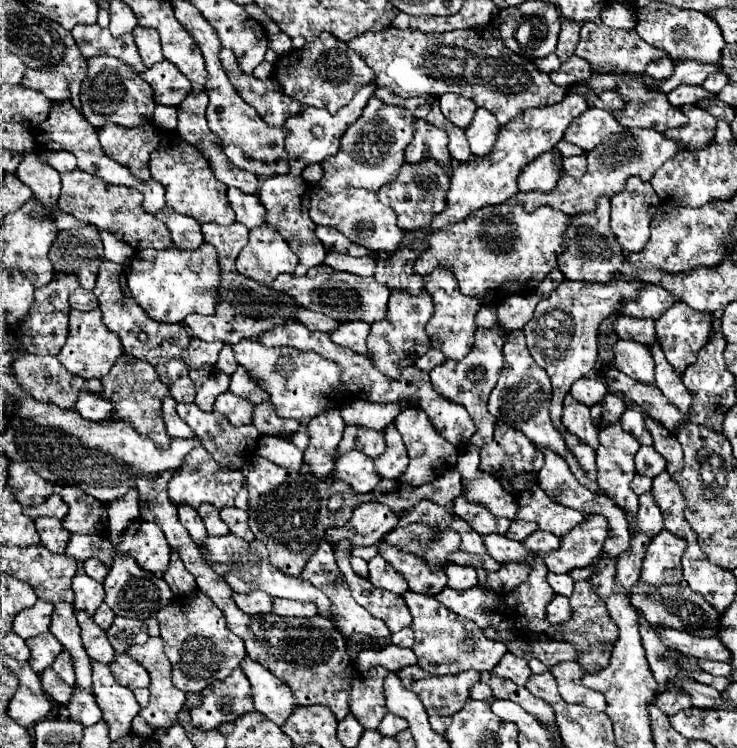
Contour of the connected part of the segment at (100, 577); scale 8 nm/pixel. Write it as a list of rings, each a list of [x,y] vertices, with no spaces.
[[[87,560],[85,562],[85,572],[93,578],[93,580],[97,580],[97,582],[103,582],[105,580],[105,576],[107,576],[107,572],[109,572],[109,568],[105,566],[105,564],[101,564],[99,560]]]

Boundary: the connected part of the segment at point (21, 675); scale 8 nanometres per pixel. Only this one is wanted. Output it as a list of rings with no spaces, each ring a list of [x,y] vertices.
[[[1,654],[1,658],[3,658],[3,666],[11,670],[19,682],[17,692],[9,702],[9,716],[25,728],[41,722],[49,714],[51,702],[43,692],[39,676],[31,672],[29,664],[21,664],[13,658],[7,658],[5,654]]]

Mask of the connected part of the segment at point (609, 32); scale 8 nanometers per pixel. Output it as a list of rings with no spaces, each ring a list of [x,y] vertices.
[[[587,22],[581,26],[581,40],[577,44],[575,54],[581,56],[583,60],[587,60],[595,72],[605,64],[613,64],[613,68],[617,68],[621,72],[639,72],[639,74],[645,72],[647,64],[651,64],[653,60],[667,56],[659,48],[645,44],[645,40],[641,40],[641,36],[637,36],[635,30],[631,30],[631,32],[613,30],[607,24],[593,24],[593,22]]]

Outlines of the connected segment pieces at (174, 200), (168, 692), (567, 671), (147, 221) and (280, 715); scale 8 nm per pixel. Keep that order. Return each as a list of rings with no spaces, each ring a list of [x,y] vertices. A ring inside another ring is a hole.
[[[165,132],[161,146],[151,154],[149,170],[155,180],[165,186],[167,206],[175,212],[185,212],[195,220],[203,222],[217,222],[217,224],[233,224],[235,212],[227,200],[227,186],[213,176],[209,160],[199,152],[195,146],[187,144],[177,132]]]
[[[155,636],[155,638],[149,638],[143,646],[131,646],[127,650],[127,654],[139,662],[151,676],[151,686],[149,686],[149,692],[151,692],[151,698],[149,698],[149,704],[139,712],[147,724],[157,730],[157,728],[169,728],[173,724],[177,724],[177,714],[179,710],[183,708],[185,704],[185,692],[181,692],[179,688],[175,688],[173,680],[171,680],[171,664],[163,652],[163,644],[161,644],[161,638]]]
[[[559,662],[559,664],[551,666],[549,670],[555,676],[559,694],[565,702],[583,704],[593,710],[605,710],[605,698],[599,692],[589,690],[581,684],[581,678],[585,672],[583,672],[583,668],[579,668],[577,662]]]
[[[41,152],[41,162],[49,164],[51,168],[55,168],[61,174],[61,198],[59,198],[59,208],[71,216],[75,216],[81,222],[93,224],[99,230],[111,232],[115,238],[127,242],[129,246],[133,246],[135,250],[143,250],[143,248],[155,248],[155,250],[163,250],[169,248],[171,242],[171,234],[167,230],[165,224],[161,224],[155,214],[147,212],[141,202],[143,202],[143,194],[137,192],[135,188],[127,188],[127,186],[111,186],[105,184],[101,178],[97,176],[89,176],[85,172],[81,172],[75,164],[75,156],[71,152]]]
[[[249,656],[243,658],[241,670],[251,682],[255,710],[281,726],[289,718],[289,712],[295,708],[293,692],[289,692],[289,686],[281,684],[281,680],[277,680],[265,666],[251,660]]]

